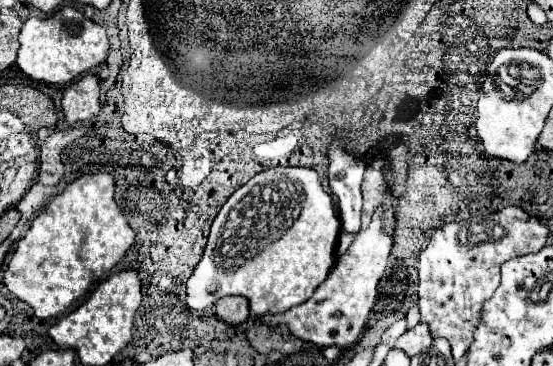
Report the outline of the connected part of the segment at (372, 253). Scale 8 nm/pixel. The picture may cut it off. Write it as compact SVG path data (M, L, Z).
M381 204L377 206L371 224L355 236L349 250L337 258L337 264L329 272L327 280L315 290L315 294L307 302L293 306L287 312L263 314L251 318L249 324L253 326L285 324L293 336L313 342L317 346L339 346L339 348L353 346L367 322L369 312L375 306L377 286L385 274L391 248L393 248L393 234L387 232L385 228L385 204Z

